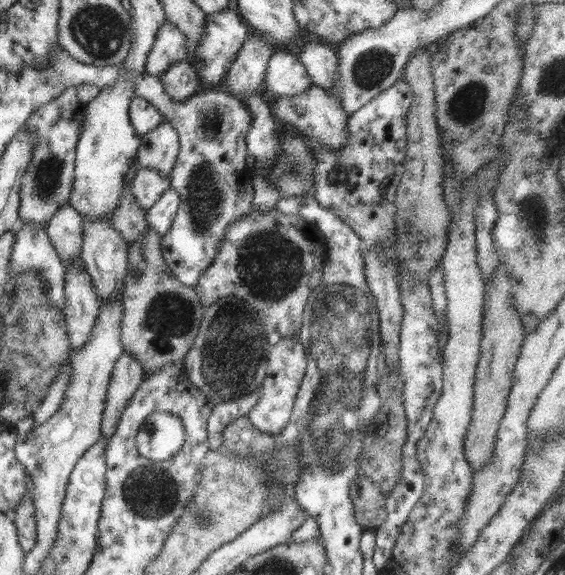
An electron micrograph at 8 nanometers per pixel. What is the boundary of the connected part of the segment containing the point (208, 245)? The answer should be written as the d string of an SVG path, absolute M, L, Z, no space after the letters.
M146 70L139 71L133 77L133 82L134 96L142 97L155 106L163 115L164 121L172 125L179 135L179 154L168 178L169 189L180 196L182 203L177 209L170 231L162 236L160 244L162 257L175 278L193 288L205 269L213 264L229 225L249 215L249 210L253 207L253 175L245 163L249 155L245 137L251 126L251 114L238 97L217 90L201 89L185 102L176 102L164 92L159 76L150 75Z

